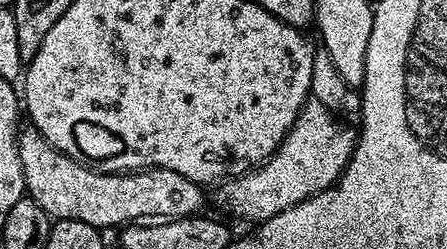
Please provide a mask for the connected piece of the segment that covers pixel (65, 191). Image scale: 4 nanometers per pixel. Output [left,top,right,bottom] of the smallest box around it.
[17,127,205,231]

